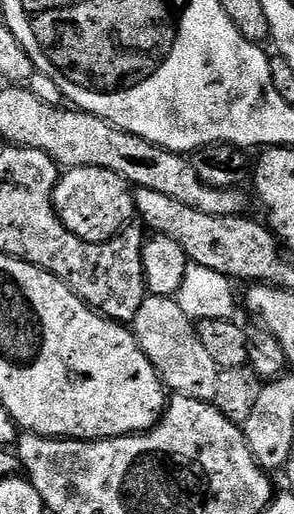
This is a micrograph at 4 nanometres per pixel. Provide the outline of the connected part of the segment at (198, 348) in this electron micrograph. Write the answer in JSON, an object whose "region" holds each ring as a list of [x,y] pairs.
{"region":[[[145,297],[140,311],[136,311],[134,316],[132,332],[167,390],[184,397],[213,402],[219,367],[212,363],[204,343],[200,343],[195,322],[180,309],[175,298]]]}

